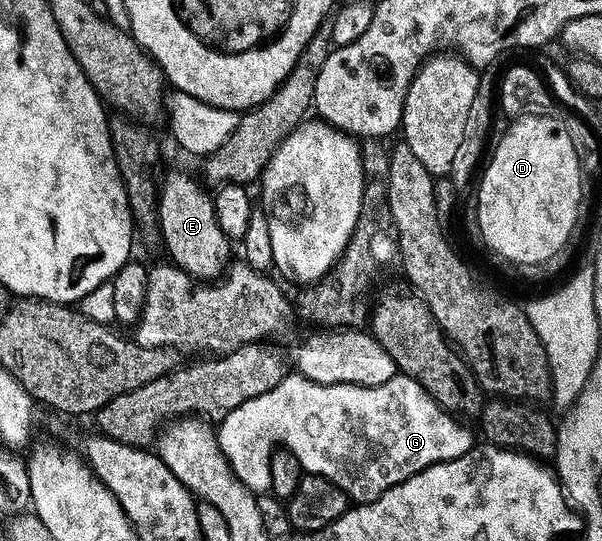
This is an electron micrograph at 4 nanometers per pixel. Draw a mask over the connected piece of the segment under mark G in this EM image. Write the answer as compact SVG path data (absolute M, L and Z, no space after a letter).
M287 376L278 386L271 388L271 392L267 392L255 400L247 400L247 404L243 404L243 408L235 408L235 412L228 414L220 423L221 430L219 426L217 442L221 446L222 456L227 459L229 467L233 469L234 476L255 496L270 493L271 460L278 447L283 444L284 449L293 454L295 460L299 460L301 469L305 474L314 474L323 480L327 480L332 486L338 486L354 503L364 504L379 500L379 496L383 496L391 488L411 480L411 476L415 476L427 468L438 466L441 462L450 462L456 458L462 458L467 453L467 446L461 443L461 428L456 422L458 421L454 418L454 415L448 414L442 406L438 405L414 378L399 376L379 388L363 388L362 386L324 386L323 384L315 384L300 376Z

